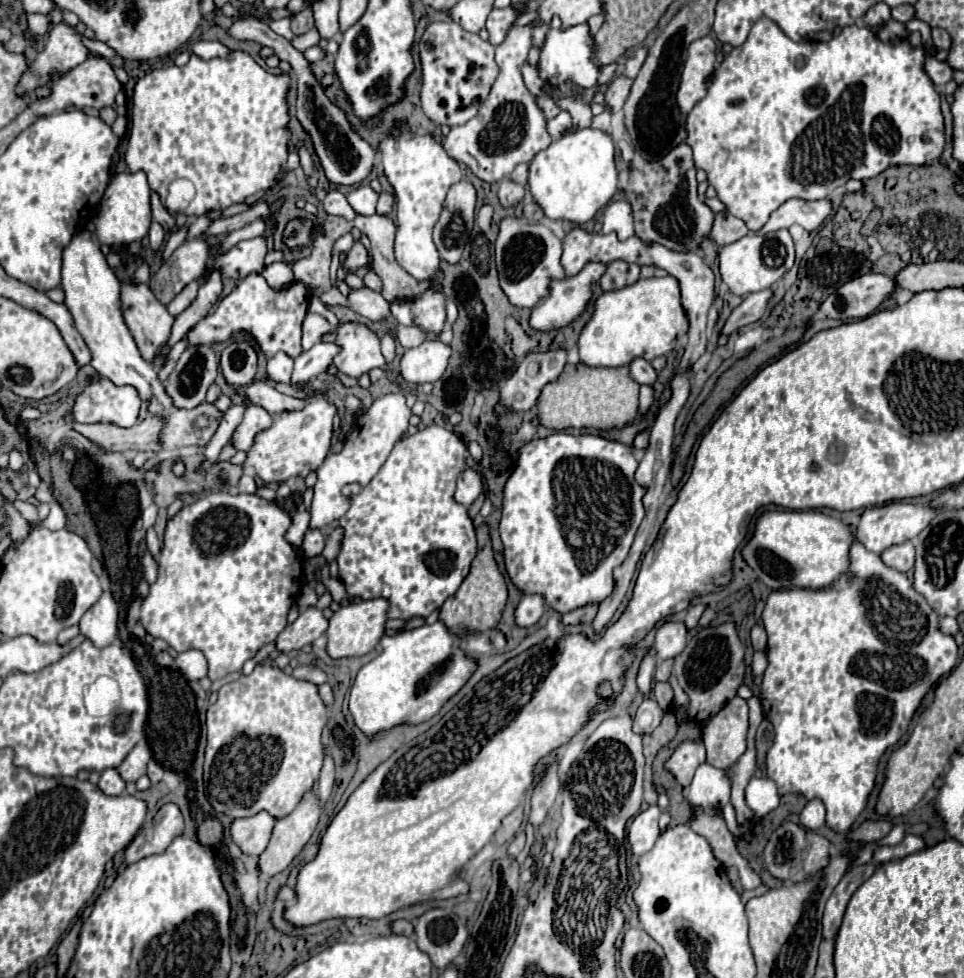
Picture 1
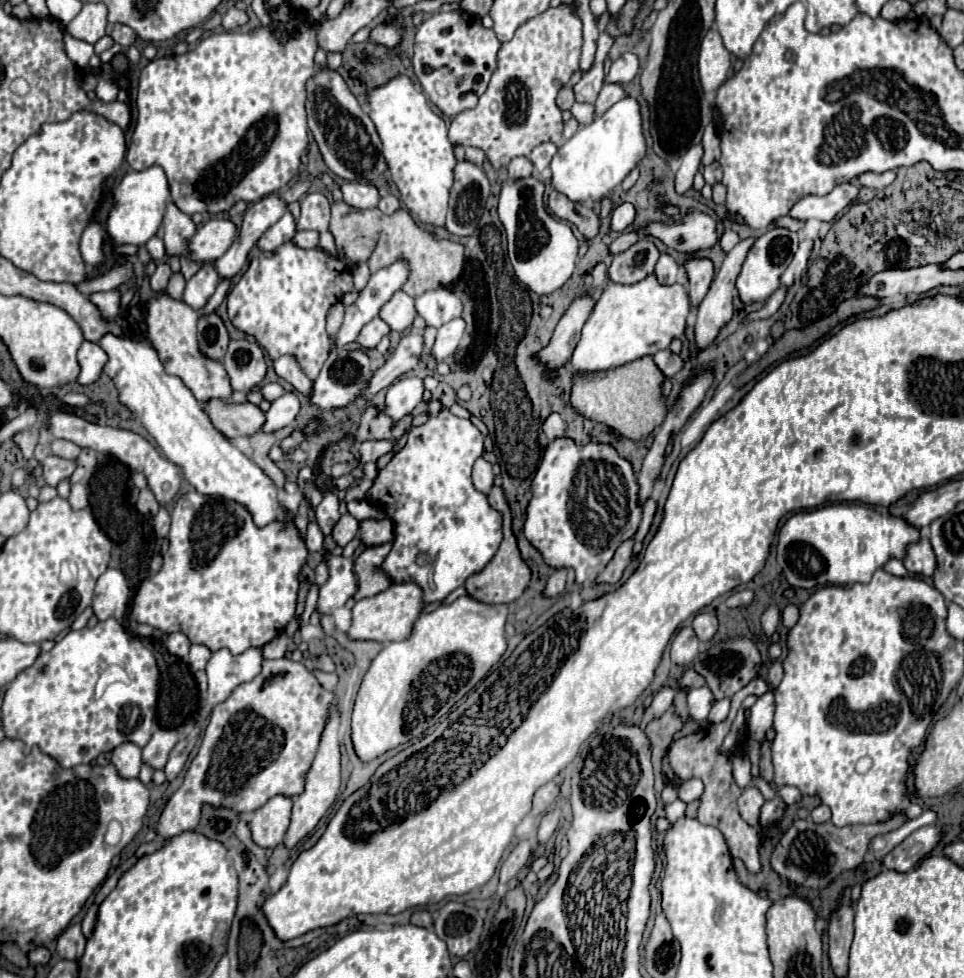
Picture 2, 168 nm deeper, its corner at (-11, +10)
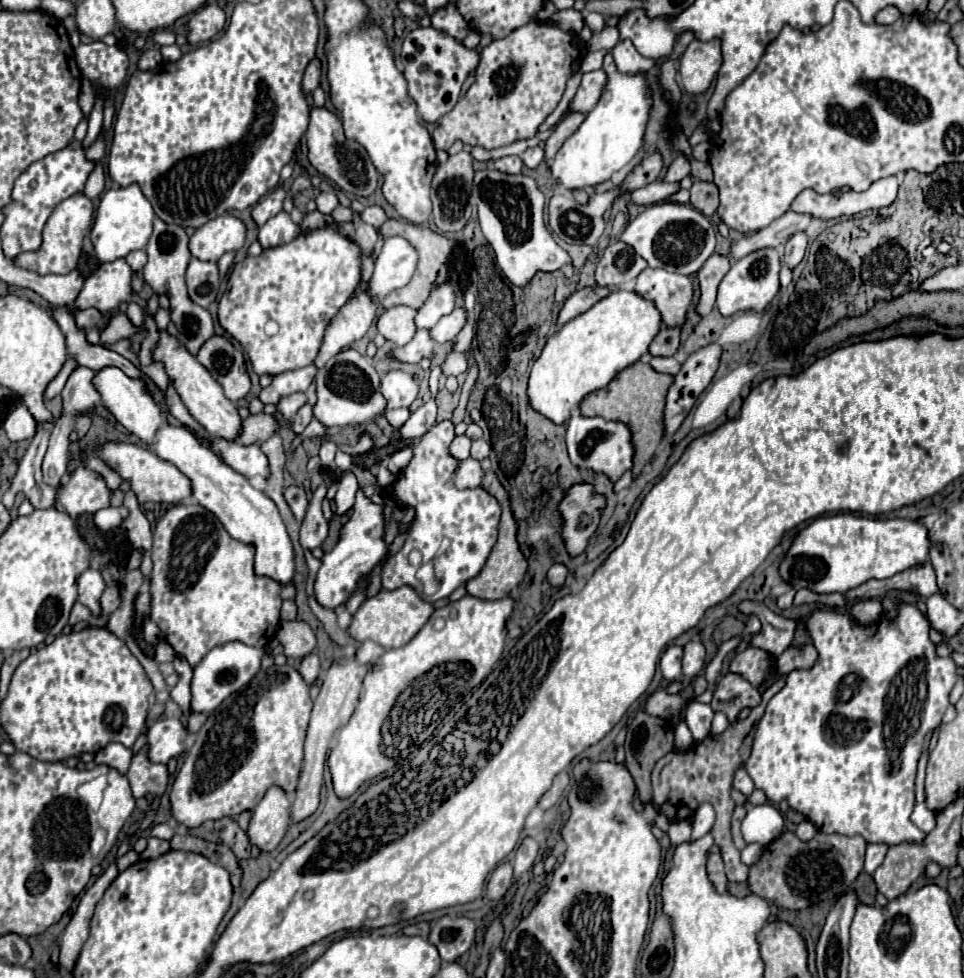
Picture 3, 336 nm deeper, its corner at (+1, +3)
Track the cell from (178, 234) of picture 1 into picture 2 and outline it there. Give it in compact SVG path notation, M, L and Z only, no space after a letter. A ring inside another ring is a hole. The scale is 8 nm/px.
M159 263L157 271L151 275L151 287L153 287L153 291L163 291L165 285L167 285L167 281L169 281L169 277L171 277L169 265L167 263Z

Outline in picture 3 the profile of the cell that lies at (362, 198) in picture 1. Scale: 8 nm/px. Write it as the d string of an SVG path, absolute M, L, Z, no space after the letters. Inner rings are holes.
M321 192L317 198L315 198L315 204L317 204L317 210L321 214L331 214L333 208L339 204L337 196L333 192Z

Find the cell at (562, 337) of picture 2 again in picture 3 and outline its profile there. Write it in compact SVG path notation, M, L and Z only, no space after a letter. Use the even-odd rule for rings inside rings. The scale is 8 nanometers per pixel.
M601 286L583 288L583 290L575 292L559 312L559 326L563 326L565 322L573 320L579 314L583 314L585 310L589 310L593 304L597 304L601 298L605 298L609 292L611 292L609 288L601 288Z

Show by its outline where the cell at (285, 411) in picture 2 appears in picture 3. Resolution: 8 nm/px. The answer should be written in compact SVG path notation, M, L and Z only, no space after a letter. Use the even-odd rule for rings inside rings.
M295 392L295 394L287 396L287 398L283 398L283 400L277 404L277 410L281 412L281 416L283 416L285 420L289 420L289 418L295 418L297 410L299 410L305 402L307 402L305 392Z

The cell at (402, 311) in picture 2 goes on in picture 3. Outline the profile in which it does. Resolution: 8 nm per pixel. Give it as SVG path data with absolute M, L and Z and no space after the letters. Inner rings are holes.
M407 306L387 308L377 320L379 332L395 346L405 346L415 336L415 310Z

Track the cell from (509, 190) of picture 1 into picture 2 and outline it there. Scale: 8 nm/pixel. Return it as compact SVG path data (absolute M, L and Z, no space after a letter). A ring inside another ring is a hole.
M515 157L511 163L509 163L509 177L511 179L523 179L523 177L531 177L531 161L527 157Z

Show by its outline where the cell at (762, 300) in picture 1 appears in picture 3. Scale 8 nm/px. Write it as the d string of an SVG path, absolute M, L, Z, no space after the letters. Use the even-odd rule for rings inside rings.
M797 232L783 248L783 260L789 268L795 268L801 260L803 260L803 254L805 254L805 248L807 248L807 234L805 232Z

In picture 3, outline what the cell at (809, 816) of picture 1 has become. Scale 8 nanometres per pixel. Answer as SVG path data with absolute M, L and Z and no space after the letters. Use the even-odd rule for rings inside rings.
M803 820L803 822L797 826L797 832L795 832L795 834L799 836L799 840L807 842L807 840L811 840L811 838L817 834L817 828L815 828L815 824L813 824L813 822Z

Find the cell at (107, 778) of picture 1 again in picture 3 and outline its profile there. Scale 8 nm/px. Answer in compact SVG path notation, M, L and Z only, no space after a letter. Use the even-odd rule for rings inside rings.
M111 742L111 744L107 744L107 748L101 748L95 754L95 764L107 764L107 766L119 770L121 774L125 774L131 766L131 758L133 758L131 748Z

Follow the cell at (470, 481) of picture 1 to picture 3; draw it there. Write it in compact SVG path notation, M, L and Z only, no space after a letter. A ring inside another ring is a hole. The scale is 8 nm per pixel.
M467 458L459 464L457 476L455 476L455 486L457 488L477 488L483 478L483 468L481 462L475 458Z

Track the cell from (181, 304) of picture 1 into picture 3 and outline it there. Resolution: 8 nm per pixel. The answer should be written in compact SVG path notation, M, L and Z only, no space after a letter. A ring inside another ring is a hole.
M191 258L187 272L185 272L187 288L189 288L189 298L207 308L219 292L221 276L219 276L219 266L217 262L203 262L199 258Z

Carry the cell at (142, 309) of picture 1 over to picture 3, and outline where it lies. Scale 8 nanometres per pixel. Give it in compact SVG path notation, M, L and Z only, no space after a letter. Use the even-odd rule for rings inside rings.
M161 332L161 340L159 340L153 356L155 356L155 360L165 364L165 370L167 370L169 378L173 380L175 390L181 396L185 408L205 428L205 432L211 438L221 438L221 440L227 440L227 442L235 442L237 436L243 430L243 420L237 412L237 406L229 398L225 398L223 388L213 380L213 376L207 372L207 368L203 368L195 360L195 356L189 354L183 348L183 344L175 336L169 336L167 332Z

